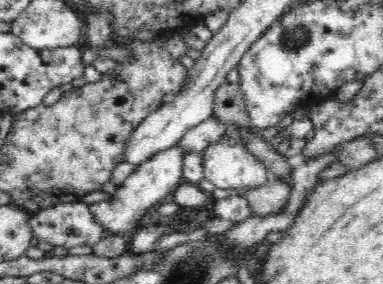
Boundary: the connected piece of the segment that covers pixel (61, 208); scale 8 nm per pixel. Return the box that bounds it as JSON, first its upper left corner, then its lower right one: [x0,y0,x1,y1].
[29,200,106,249]

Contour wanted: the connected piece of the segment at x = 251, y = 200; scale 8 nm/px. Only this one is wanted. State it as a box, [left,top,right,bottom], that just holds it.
[244,177,290,216]

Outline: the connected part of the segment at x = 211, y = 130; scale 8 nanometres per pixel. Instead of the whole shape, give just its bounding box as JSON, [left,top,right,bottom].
[178,117,226,155]

